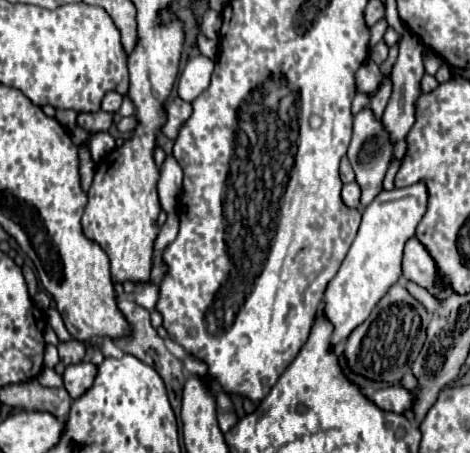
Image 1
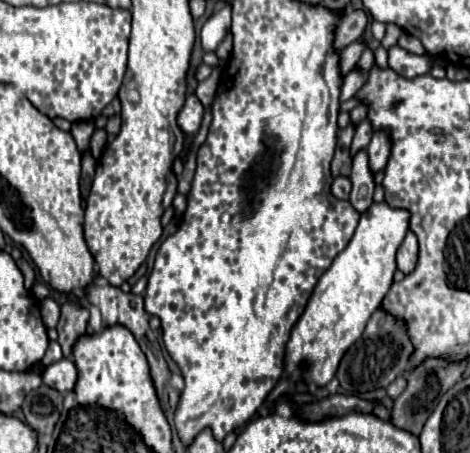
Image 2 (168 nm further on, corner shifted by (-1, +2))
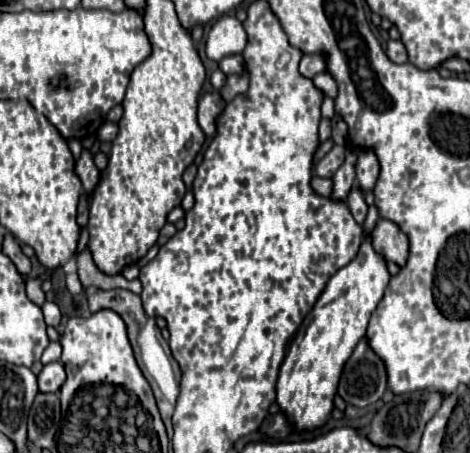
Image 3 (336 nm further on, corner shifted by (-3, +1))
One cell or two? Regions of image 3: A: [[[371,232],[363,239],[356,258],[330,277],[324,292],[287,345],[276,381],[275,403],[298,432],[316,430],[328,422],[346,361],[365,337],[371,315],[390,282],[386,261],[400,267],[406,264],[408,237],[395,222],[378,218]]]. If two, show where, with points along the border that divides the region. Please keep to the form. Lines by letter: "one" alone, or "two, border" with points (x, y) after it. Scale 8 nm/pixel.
A: two, border (370, 236), (371, 246), (385, 261)

